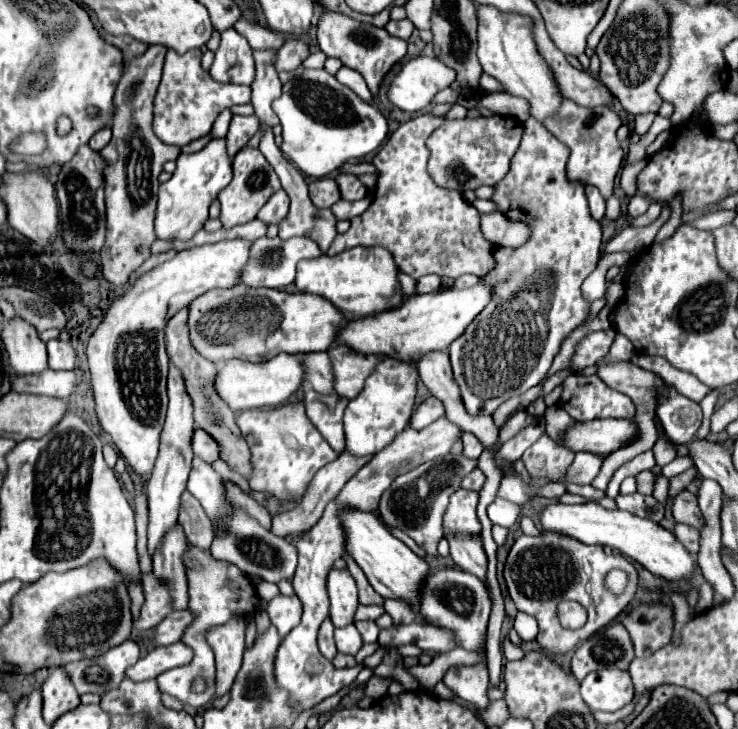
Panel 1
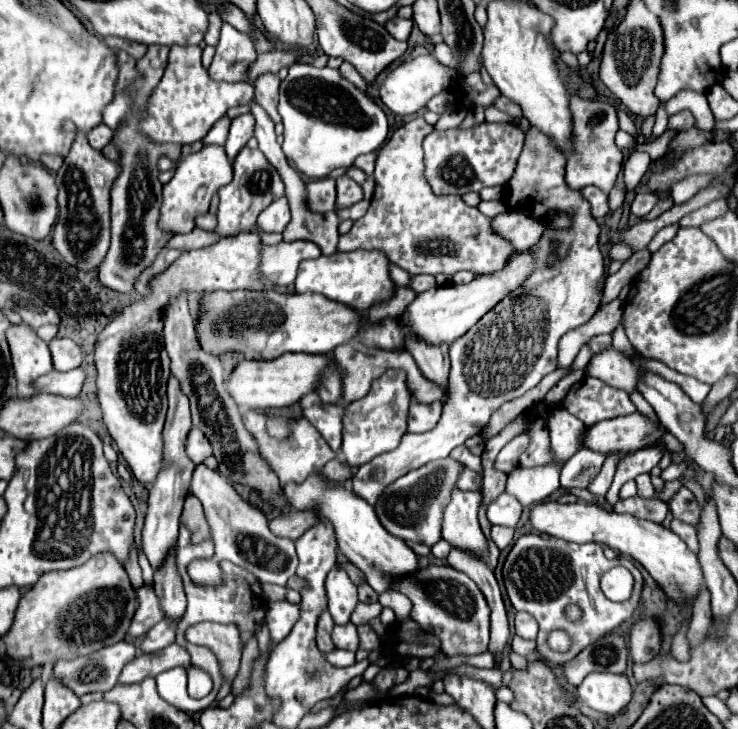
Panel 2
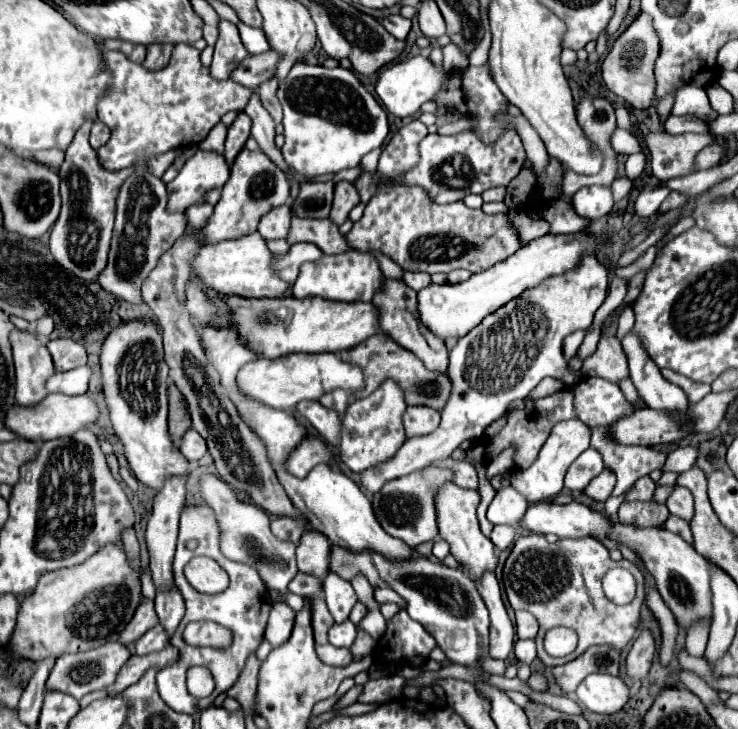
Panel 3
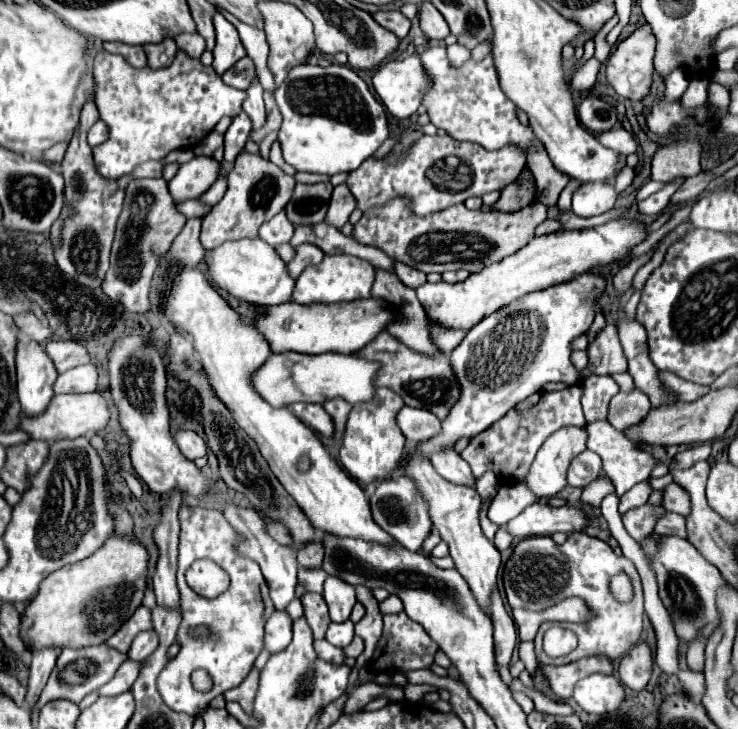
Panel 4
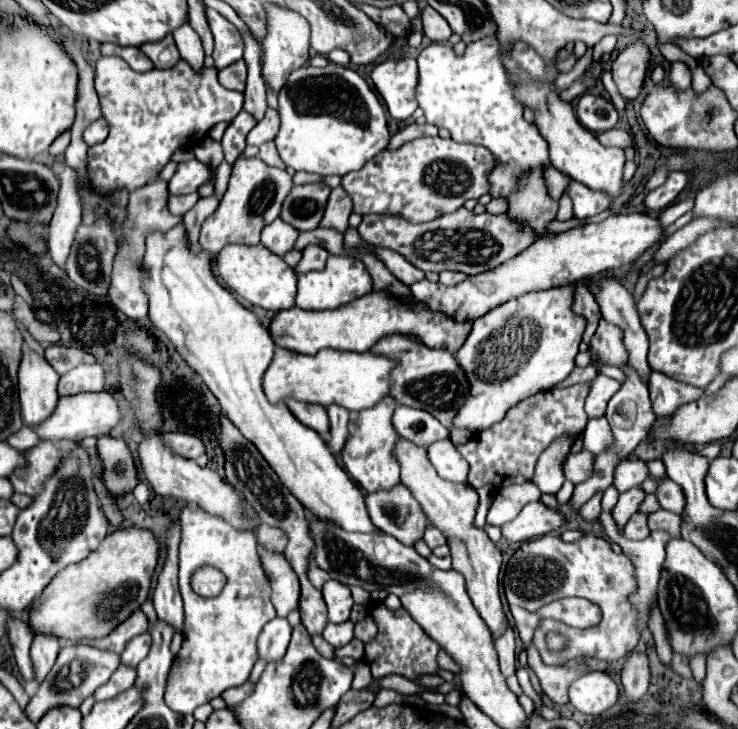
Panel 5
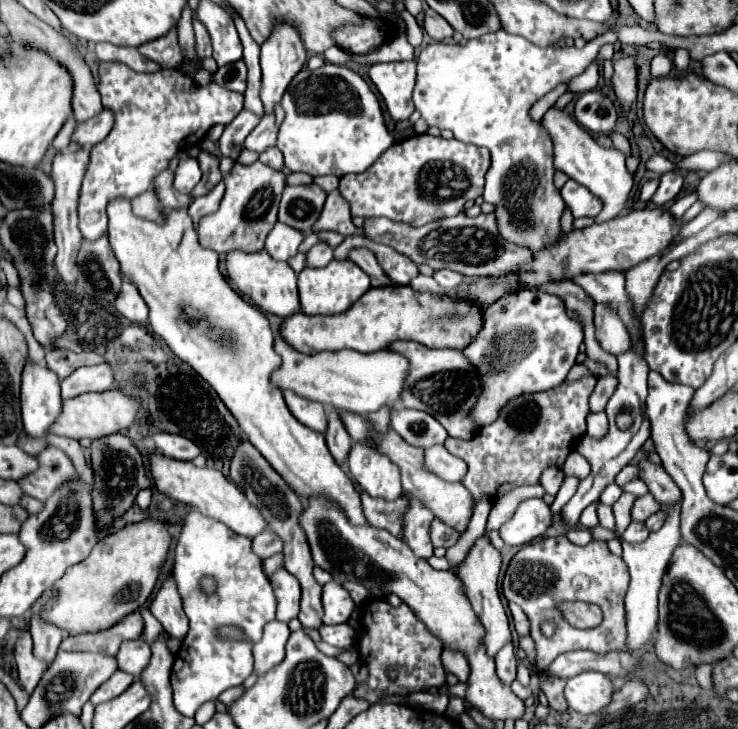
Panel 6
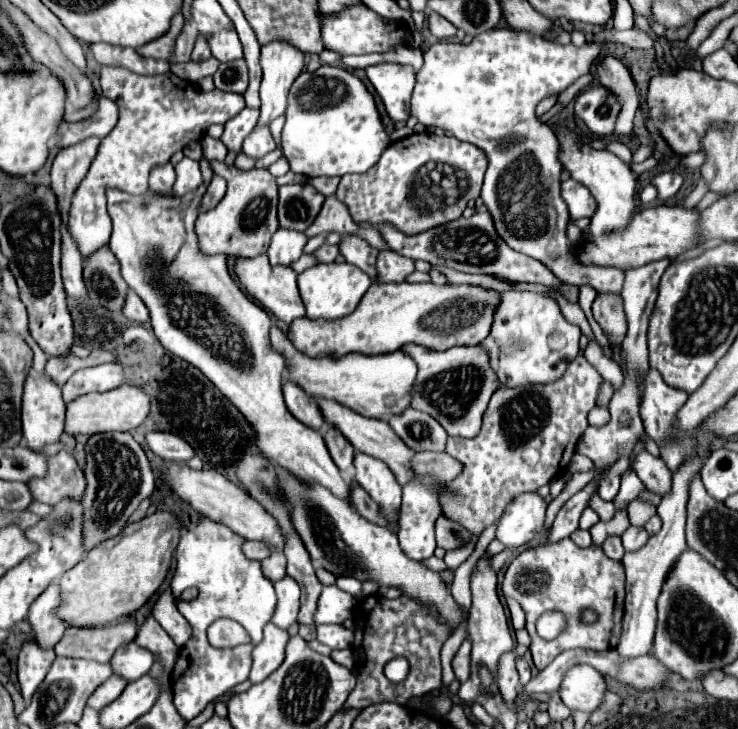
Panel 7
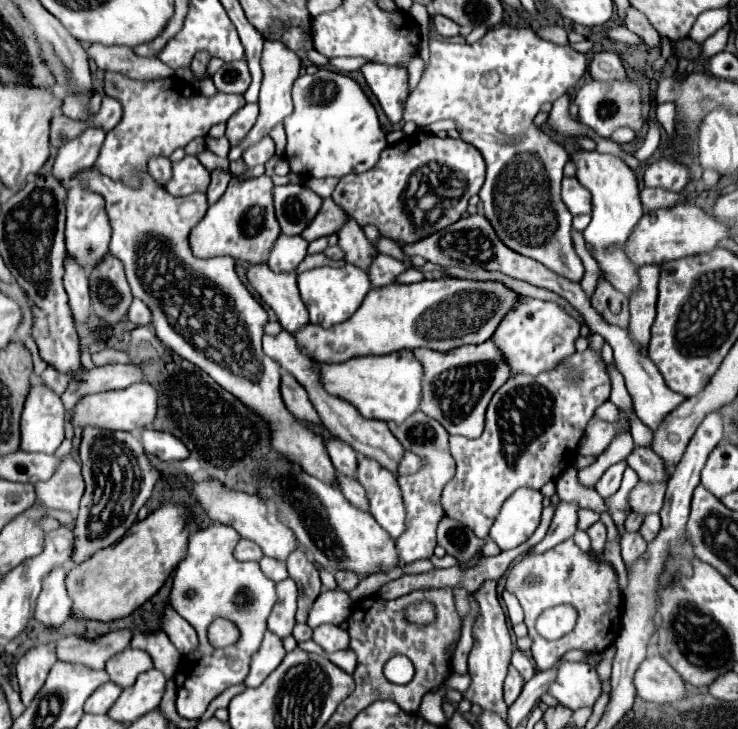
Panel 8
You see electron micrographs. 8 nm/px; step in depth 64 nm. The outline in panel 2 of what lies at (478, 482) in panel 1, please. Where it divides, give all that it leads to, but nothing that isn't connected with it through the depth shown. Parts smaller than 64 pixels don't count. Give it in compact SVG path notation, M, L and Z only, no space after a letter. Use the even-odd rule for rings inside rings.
M462 468L460 478L458 478L458 488L460 490L478 490L478 484L480 484L480 476L470 468Z

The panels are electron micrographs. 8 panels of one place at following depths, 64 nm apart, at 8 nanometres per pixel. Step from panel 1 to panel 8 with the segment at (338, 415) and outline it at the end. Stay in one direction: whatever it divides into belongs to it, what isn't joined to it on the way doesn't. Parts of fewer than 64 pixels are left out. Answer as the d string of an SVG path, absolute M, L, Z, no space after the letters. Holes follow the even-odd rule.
M282 370L280 392L282 392L282 400L284 400L286 408L288 408L294 416L298 416L300 420L308 420L308 422L318 424L320 418L318 418L318 414L316 414L316 410L314 410L314 406L312 406L312 402L310 402L310 398L308 398L306 390L304 390L304 388L296 382L296 378L294 378L290 372L286 372L286 370Z

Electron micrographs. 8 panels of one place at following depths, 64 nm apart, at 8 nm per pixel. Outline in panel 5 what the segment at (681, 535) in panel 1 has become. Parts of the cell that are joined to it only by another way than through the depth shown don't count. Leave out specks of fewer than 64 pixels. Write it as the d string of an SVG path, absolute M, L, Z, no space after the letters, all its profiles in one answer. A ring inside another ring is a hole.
M658 510L648 516L648 528L650 530L668 530L670 536L681 537L682 517L668 510Z

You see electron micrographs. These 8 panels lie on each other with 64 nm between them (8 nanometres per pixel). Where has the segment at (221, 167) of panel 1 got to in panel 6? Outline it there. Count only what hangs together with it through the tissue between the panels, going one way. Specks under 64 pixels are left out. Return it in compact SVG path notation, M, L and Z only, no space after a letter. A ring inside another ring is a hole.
M184 158L180 160L178 168L176 168L176 178L174 178L174 188L178 192L190 192L202 178L200 166L196 158Z

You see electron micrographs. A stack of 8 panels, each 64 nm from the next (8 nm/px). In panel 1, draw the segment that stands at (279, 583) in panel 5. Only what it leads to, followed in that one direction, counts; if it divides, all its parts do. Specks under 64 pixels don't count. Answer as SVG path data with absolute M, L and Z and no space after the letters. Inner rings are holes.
M194 458L192 472L188 478L188 492L200 500L204 512L208 514L208 518L212 520L212 524L216 528L216 536L214 536L214 542L210 548L214 558L226 560L226 562L238 566L244 574L254 574L266 582L280 582L280 580L288 580L294 576L296 562L298 562L294 544L288 542L286 538L274 536L270 530L266 530L262 524L258 524L252 516L248 516L244 512L244 508L232 504L226 498L224 480L214 472L214 468L208 462Z

